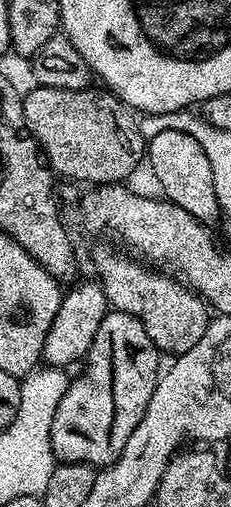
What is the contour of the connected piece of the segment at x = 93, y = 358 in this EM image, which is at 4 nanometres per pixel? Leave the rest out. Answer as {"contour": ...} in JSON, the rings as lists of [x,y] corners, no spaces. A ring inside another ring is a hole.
{"contour":[[[107,310],[82,372],[69,380],[69,387],[56,407],[51,427],[51,449],[63,463],[89,463],[95,469],[110,466],[128,445],[132,429],[140,425],[148,401],[160,378],[158,346],[148,337],[135,315]]]}

